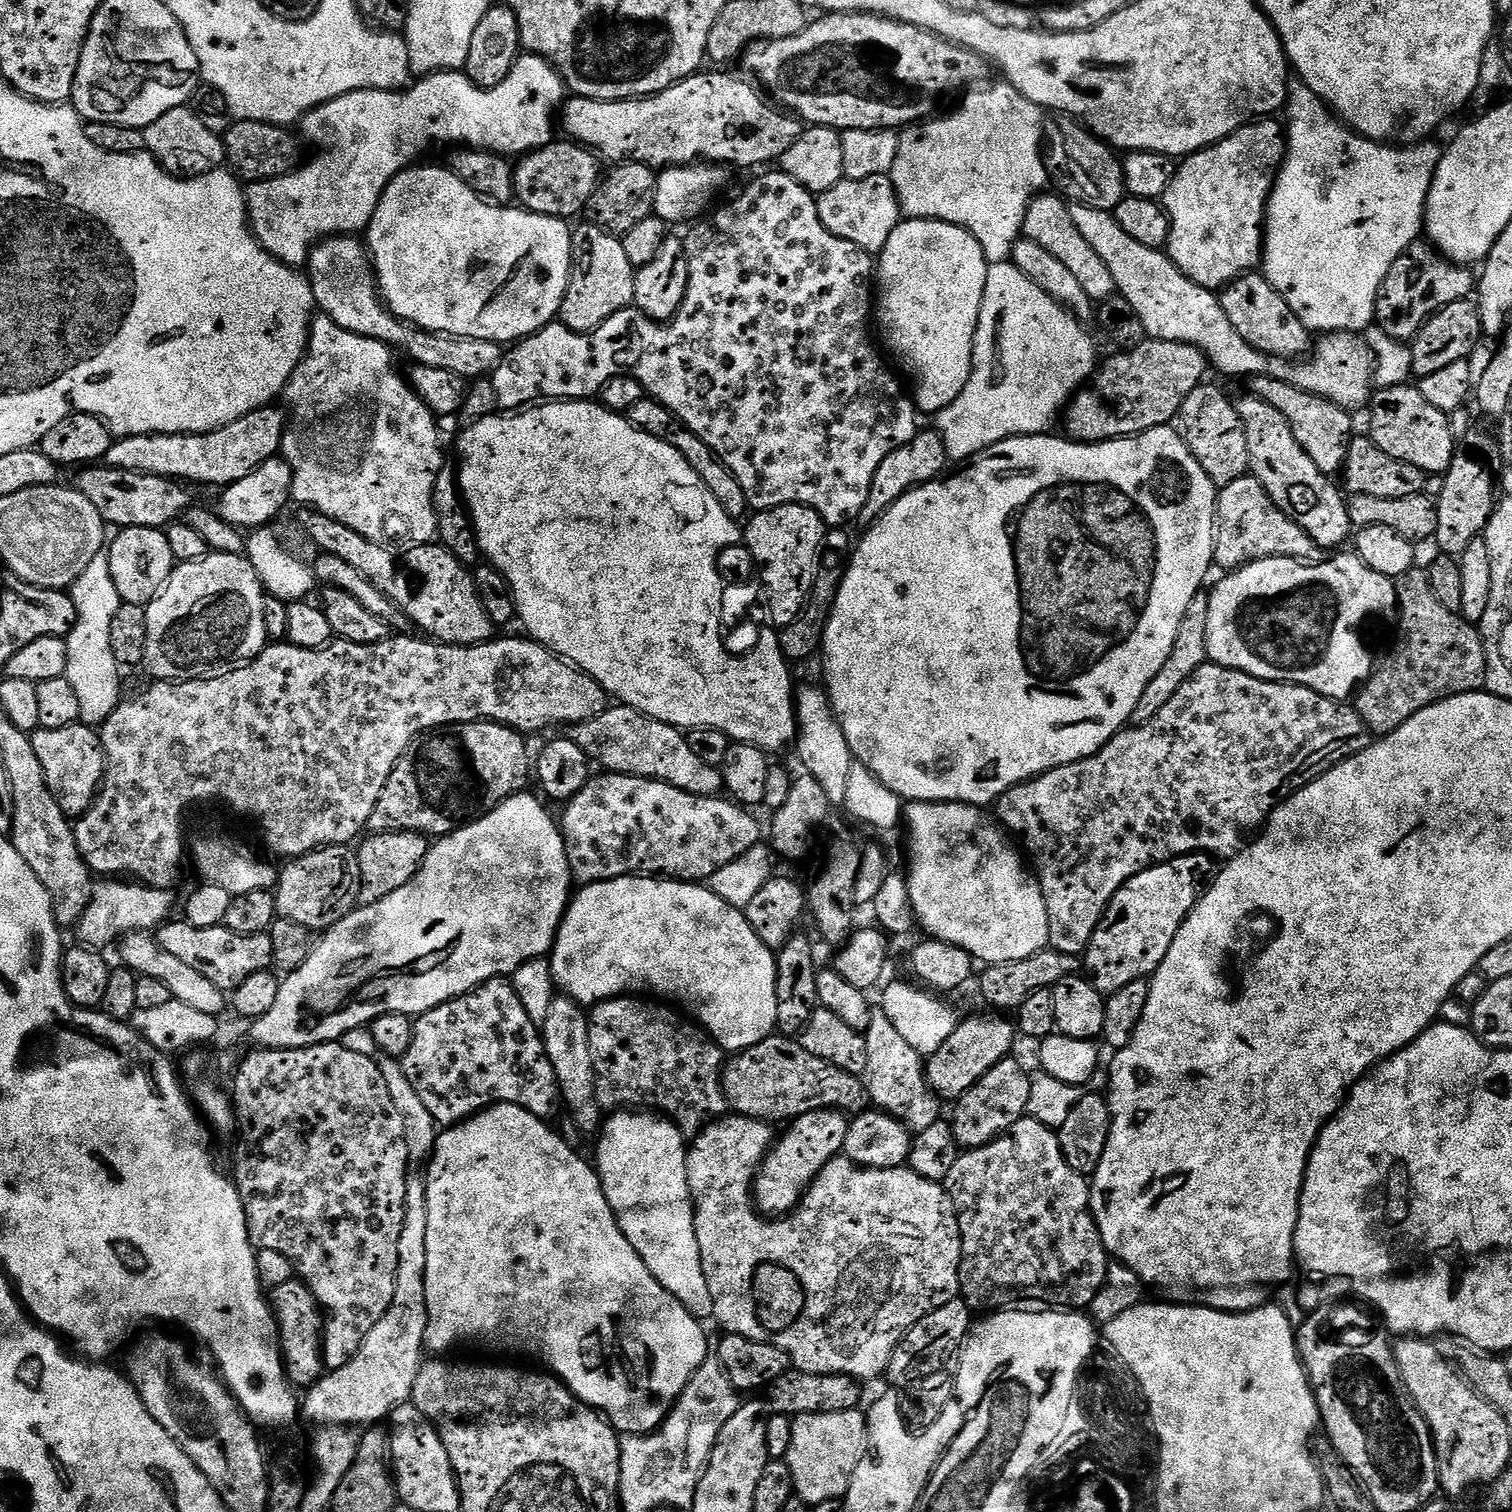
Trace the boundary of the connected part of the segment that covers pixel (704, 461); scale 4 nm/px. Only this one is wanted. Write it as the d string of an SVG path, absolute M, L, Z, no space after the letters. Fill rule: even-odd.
M645 398L638 401L626 415L635 428L641 428L646 434L678 449L686 458L686 462L690 462L690 466L694 466L694 470L708 487L708 492L714 494L714 498L718 498L722 510L726 510L726 514L730 514L732 520L740 522L749 515L750 509L746 502L746 494L742 490L742 486L738 486L738 478L734 478L734 474L727 466L712 453L710 446L706 446L706 442L702 442L702 438L698 438L685 424L677 420L666 406L662 406L651 398Z

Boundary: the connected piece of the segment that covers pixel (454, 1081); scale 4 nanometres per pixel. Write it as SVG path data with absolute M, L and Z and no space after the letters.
M497 978L495 980L487 980L486 983L480 984L472 991L456 996L453 1000L446 1001L445 1004L439 1004L429 1010L423 1012L421 1016L415 1017L412 1025L412 1041L410 1042L410 1050L406 1050L406 1054L402 1058L404 1073L406 1078L410 1078L410 1086L414 1086L418 1098L422 1098L422 1102L426 1105L426 1110L430 1110L430 1114L434 1114L437 1125L451 1126L460 1123L461 1120L467 1120L469 1116L482 1112L486 1108L491 1108L493 1104L513 1104L514 1106L522 1106L530 1114L541 1118L552 1118L556 1112L556 1107L561 1107L560 1083L556 1080L554 1074L554 1066L550 1066L550 1058L544 1049L544 1037L541 1029L534 1023L530 1022L530 1014L526 1014L526 1010L522 1006L522 1002L518 999L518 994L514 990L511 979Z

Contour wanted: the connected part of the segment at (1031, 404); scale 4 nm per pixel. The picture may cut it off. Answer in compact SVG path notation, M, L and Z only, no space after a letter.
M1012 263L1007 264L989 264L988 277L986 278L986 290L982 298L982 306L978 314L978 326L974 334L974 346L972 347L972 373L966 382L966 386L962 390L962 394L958 394L958 398L954 398L954 402L950 402L950 406L946 406L935 417L935 431L939 432L940 437L944 440L944 445L948 451L949 461L967 462L976 456L982 450L986 450L990 446L994 446L998 442L1008 440L1011 436L1038 436L1049 431L1048 428L1052 423L1057 423L1058 417L1067 409L1069 400L1089 383L1090 377L1095 373L1098 367L1098 359L1096 360L1096 344L1092 341L1092 336L1087 332L1085 325L1081 320L1062 307L1054 298L1050 298L1050 294L1046 294L1046 290L1042 290L1038 286L1034 286L1034 282L1030 282L1030 278L1026 278L1026 274L1022 274L1022 270L1018 270L1018 266Z

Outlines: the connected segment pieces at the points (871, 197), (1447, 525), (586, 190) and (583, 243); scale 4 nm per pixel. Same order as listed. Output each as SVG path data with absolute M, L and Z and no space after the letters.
M891 175L840 180L838 186L819 193L816 205L822 226L826 226L830 234L846 238L846 242L854 242L854 246L870 254L880 253L886 242L890 242L890 234L894 234L902 222L900 199L896 196Z
M1471 430L1462 438L1462 443L1457 447L1456 457L1448 467L1447 472L1443 473L1445 486L1439 495L1435 497L1438 506L1438 530L1434 537L1434 544L1445 556L1458 558L1470 546L1470 542L1481 539L1488 523L1492 521L1492 516L1498 511L1496 504L1496 488L1498 492L1498 472L1492 469L1492 455L1498 452L1498 440L1488 432L1477 432Z
M553 142L537 152L519 157L512 173L519 207L543 216L573 218L591 205L592 195L602 179L601 161L595 151L585 148L583 144L567 143Z
M595 222L575 225L572 228L572 273L562 298L559 323L575 332L593 332L606 318L614 318L614 314L624 308L633 307L635 281L636 268L626 258L619 235Z

